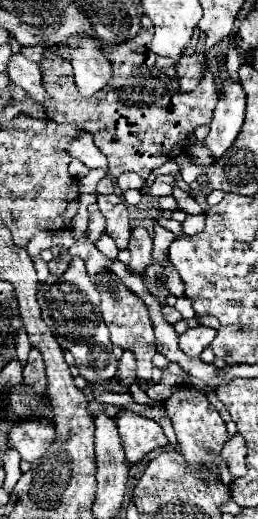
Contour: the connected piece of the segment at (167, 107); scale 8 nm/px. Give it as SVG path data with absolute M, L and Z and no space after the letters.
M146 16L142 18L142 28L140 28L140 34L136 38L132 38L130 42L118 44L118 46L106 44L104 54L110 56L112 72L114 72L112 80L110 80L112 86L106 86L100 94L94 94L90 98L82 96L78 92L78 88L74 86L72 66L68 60L60 58L52 50L46 50L46 58L40 62L44 88L54 102L46 110L46 116L54 122L60 122L60 124L82 124L84 130L94 136L94 142L100 148L100 152L108 158L108 164L110 164L108 174L114 178L124 174L124 172L136 172L140 178L146 180L154 168L162 166L168 160L168 154L176 146L178 140L184 140L188 134L194 132L196 126L208 124L212 120L214 106L220 100L220 82L210 72L206 72L206 82L200 82L192 92L188 92L188 94L178 92L178 78L176 78L174 64L168 58L156 56L152 52L150 44L152 44L152 22Z

